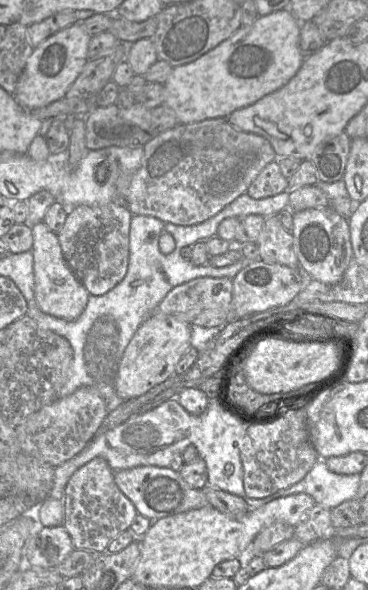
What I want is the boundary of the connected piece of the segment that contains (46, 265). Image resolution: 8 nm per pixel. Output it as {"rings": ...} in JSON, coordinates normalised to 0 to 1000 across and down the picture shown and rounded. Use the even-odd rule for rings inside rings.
{"rings":[[[117,376],[87,385],[90,397],[90,456],[95,475],[95,503],[109,524],[144,537],[185,544],[207,542],[228,529],[242,497],[196,461],[174,437],[158,395],[144,393]]]}

